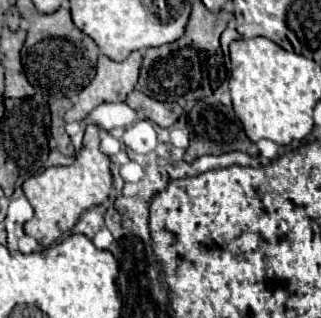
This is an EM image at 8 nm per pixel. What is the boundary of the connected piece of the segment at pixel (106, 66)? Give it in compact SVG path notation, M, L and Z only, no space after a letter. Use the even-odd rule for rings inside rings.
M133 51L121 63L111 61L109 57L101 55L97 61L95 79L79 93L79 103L75 103L65 113L65 123L83 121L101 103L125 101L127 93L135 89L141 64L142 56L139 51Z

